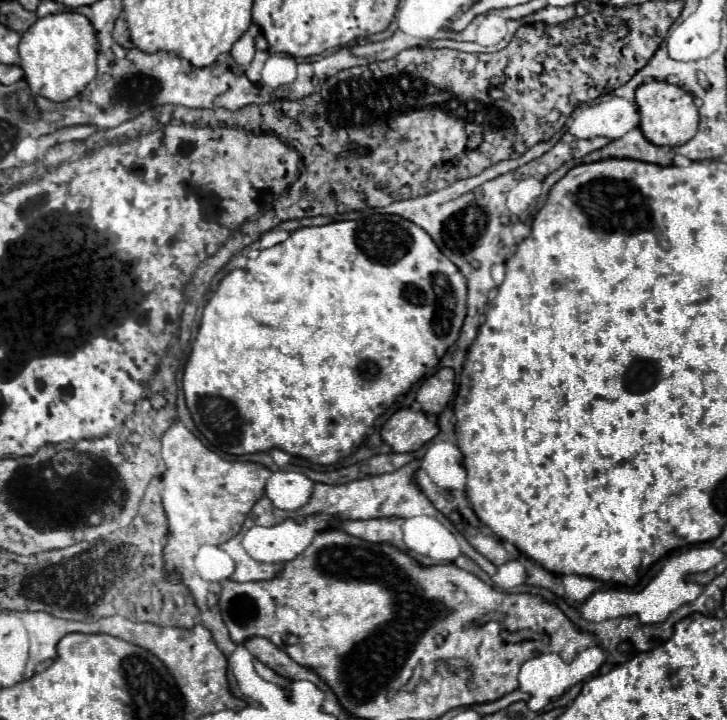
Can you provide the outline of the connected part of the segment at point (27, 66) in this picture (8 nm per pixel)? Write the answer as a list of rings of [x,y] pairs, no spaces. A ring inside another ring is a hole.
[[[76,12],[38,18],[36,24],[22,34],[18,52],[30,90],[52,102],[66,102],[78,96],[96,76],[96,36],[90,20]]]

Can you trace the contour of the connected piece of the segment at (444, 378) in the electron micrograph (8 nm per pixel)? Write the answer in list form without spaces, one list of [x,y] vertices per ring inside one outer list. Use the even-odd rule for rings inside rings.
[[[440,368],[436,374],[428,376],[420,384],[416,400],[420,402],[424,412],[440,414],[448,406],[452,396],[454,396],[454,370]]]

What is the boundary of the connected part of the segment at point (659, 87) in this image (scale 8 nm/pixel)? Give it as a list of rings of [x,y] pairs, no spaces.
[[[652,80],[648,84],[638,86],[636,104],[640,112],[640,130],[652,144],[656,146],[680,146],[686,144],[696,134],[698,124],[698,108],[694,104],[694,96],[678,84],[670,84],[666,80]]]

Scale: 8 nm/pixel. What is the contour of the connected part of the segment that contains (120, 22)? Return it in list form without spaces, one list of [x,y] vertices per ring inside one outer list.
[[[118,18],[116,20],[116,26],[114,26],[114,32],[112,32],[114,40],[124,46],[124,48],[132,48],[132,40],[130,40],[130,34],[128,34],[128,26],[124,22],[124,18]]]

